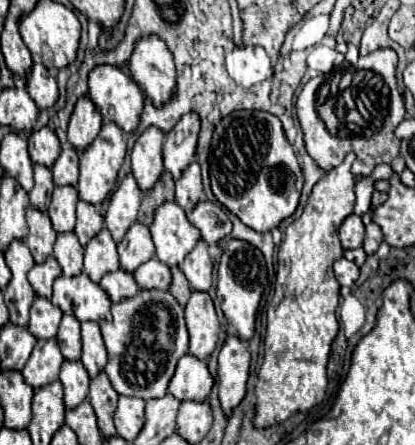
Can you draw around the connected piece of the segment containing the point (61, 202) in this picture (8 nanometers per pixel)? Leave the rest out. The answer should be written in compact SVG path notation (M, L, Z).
M57 187L53 191L53 201L49 205L49 219L57 233L73 231L75 227L75 207L77 207L77 189L75 187Z

